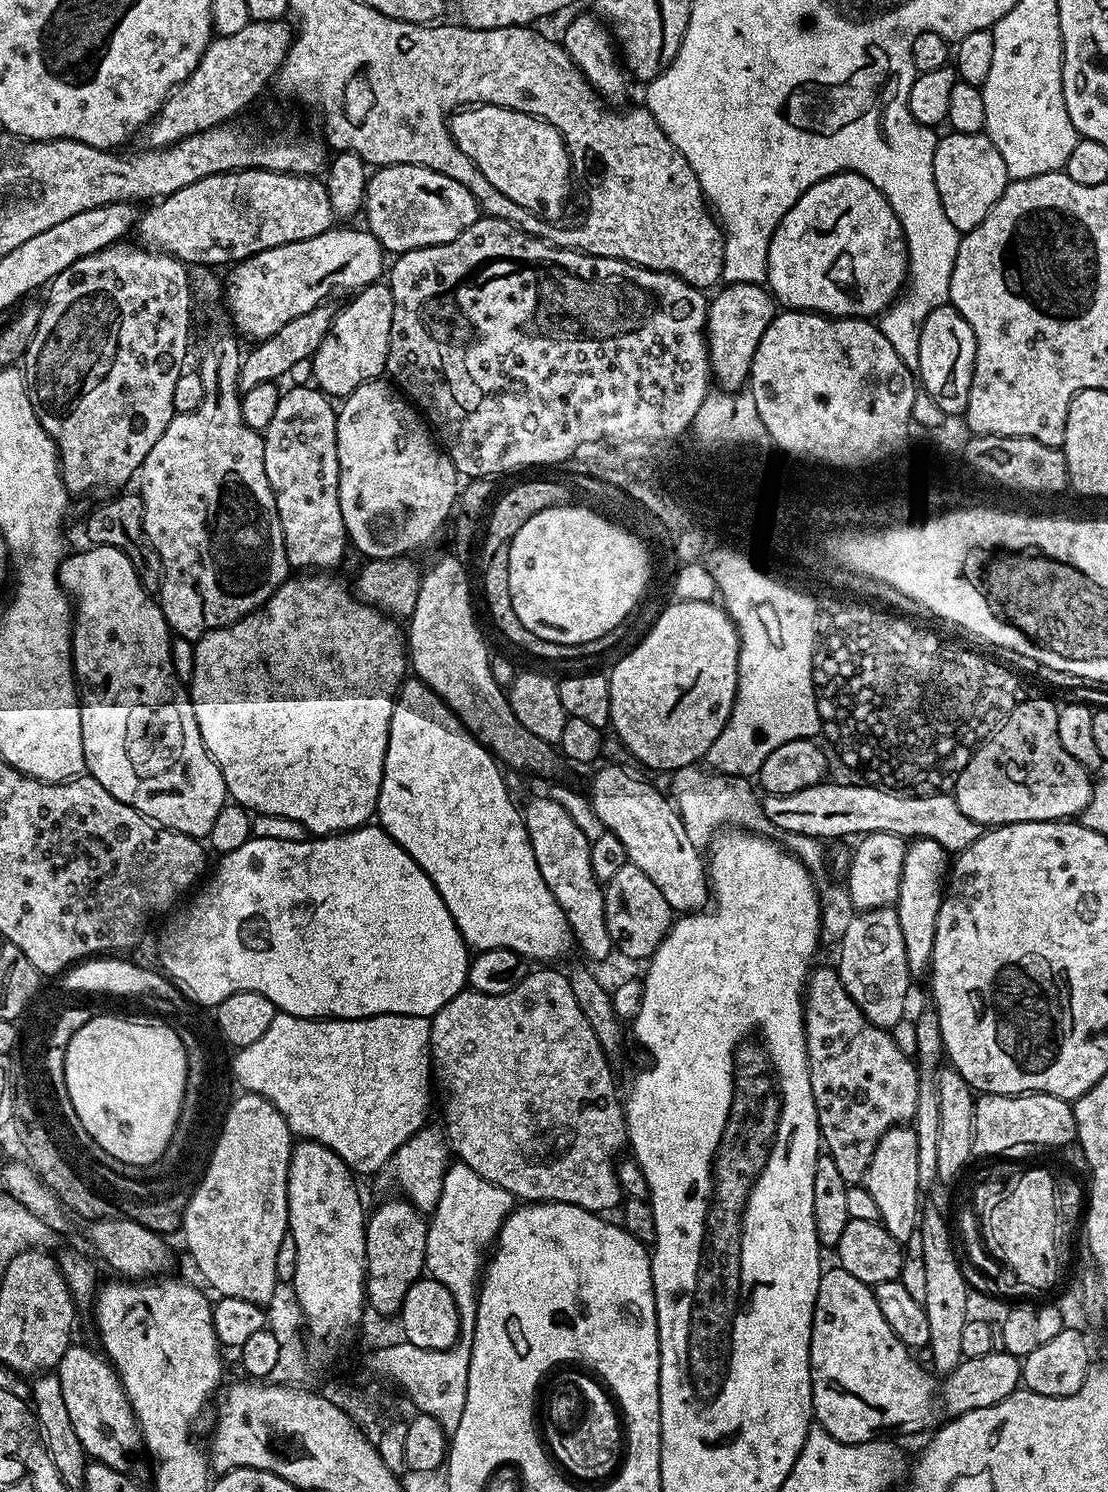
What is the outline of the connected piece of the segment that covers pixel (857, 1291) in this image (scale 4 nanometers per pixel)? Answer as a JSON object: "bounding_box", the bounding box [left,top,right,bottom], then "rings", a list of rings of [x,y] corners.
{"bounding_box":[810,1266,942,1444],"rings":[[[833,1266],[829,1272],[828,1269],[821,1271],[810,1342],[812,1411],[819,1427],[825,1428],[834,1439],[844,1444],[861,1444],[887,1433],[884,1432],[887,1428],[920,1432],[923,1428],[939,1425],[942,1417],[936,1413],[937,1377],[912,1356],[915,1355],[905,1346],[903,1339],[890,1330],[890,1322],[882,1318],[876,1293],[869,1285],[839,1266]]]}

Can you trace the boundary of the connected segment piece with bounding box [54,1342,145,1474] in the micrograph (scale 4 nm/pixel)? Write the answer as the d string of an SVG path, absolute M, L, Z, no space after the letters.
M79 1342L73 1343L66 1354L62 1354L54 1375L60 1380L66 1411L70 1414L74 1434L78 1434L78 1442L82 1442L85 1452L95 1463L132 1474L140 1464L140 1452L142 1456L145 1451L140 1423L136 1421L132 1404L124 1393L116 1369L97 1354L90 1348L83 1348Z

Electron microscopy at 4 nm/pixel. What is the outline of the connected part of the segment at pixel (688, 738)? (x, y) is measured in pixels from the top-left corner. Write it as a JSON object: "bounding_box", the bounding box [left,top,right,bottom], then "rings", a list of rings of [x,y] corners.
{"bounding_box":[608,599,740,768],"rings":[[[677,599],[656,621],[648,632],[648,637],[637,646],[633,652],[628,652],[616,665],[608,676],[610,686],[610,710],[612,711],[611,727],[616,727],[620,740],[645,764],[648,768],[675,768],[695,765],[701,758],[707,757],[710,746],[722,734],[726,722],[732,713],[732,707],[736,702],[736,684],[740,681],[740,634],[736,630],[736,623],[728,617],[719,603],[708,601],[686,601]]]}

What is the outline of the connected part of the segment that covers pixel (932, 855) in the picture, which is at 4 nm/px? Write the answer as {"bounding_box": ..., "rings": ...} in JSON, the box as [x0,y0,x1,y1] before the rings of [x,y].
{"bounding_box":[895,839,950,977],"rings":[[[913,839],[907,845],[901,872],[901,886],[895,902],[898,922],[902,926],[902,942],[906,942],[906,962],[913,977],[929,971],[934,950],[934,934],[938,926],[938,910],[944,900],[946,877],[950,872],[950,853],[933,840]]]}

